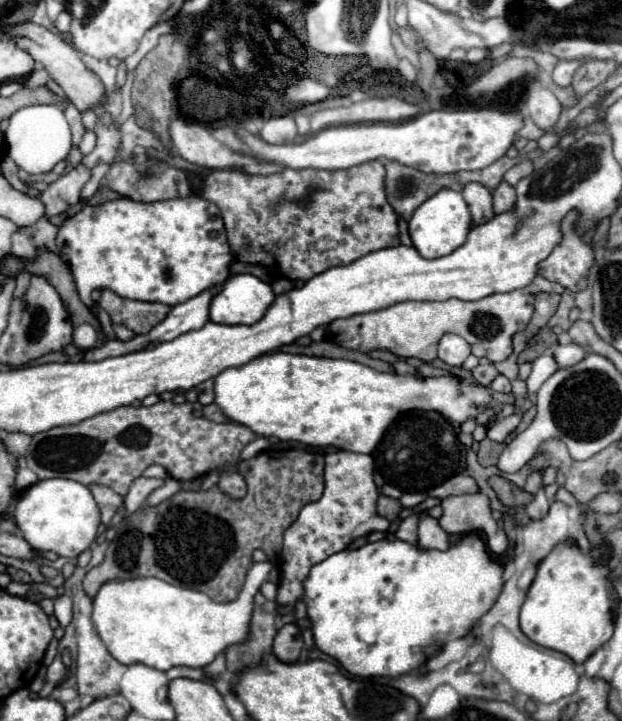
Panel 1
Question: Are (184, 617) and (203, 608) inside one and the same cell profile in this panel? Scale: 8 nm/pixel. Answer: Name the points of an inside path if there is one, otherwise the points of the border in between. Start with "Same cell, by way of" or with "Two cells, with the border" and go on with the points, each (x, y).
Same cell, by way of (185, 620)

